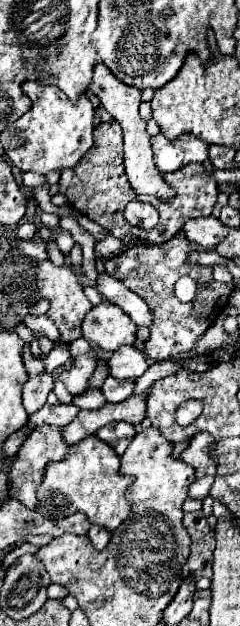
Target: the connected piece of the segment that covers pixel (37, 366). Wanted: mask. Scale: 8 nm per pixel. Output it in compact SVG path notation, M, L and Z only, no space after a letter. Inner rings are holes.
M26 343L24 345L22 357L25 369L30 377L38 375L38 373L42 373L42 371L45 371L42 361L39 361L32 356L30 351L30 343Z

